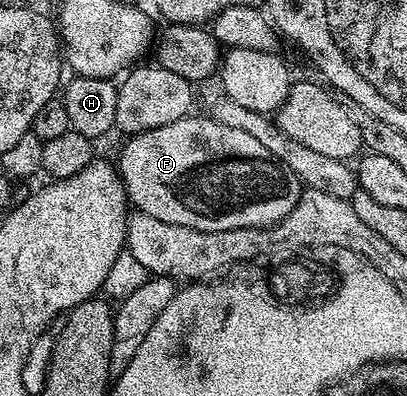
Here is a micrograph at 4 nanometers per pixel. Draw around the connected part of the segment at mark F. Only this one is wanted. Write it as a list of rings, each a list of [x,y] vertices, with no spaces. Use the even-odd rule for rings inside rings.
[[[191,114],[182,120],[168,122],[168,126],[156,126],[156,130],[135,132],[127,140],[130,141],[119,150],[118,160],[116,159],[118,177],[122,179],[122,185],[126,187],[127,201],[137,211],[148,214],[152,218],[160,218],[160,222],[172,222],[176,226],[188,226],[205,232],[223,232],[224,230],[240,230],[241,228],[270,228],[290,213],[292,206],[296,206],[296,202],[302,197],[304,191],[304,185],[298,179],[298,175],[284,167],[275,156],[268,154],[268,150],[264,150],[264,146],[260,146],[260,142],[256,142],[256,138],[252,138],[252,134],[248,134],[242,128],[224,126],[213,118],[205,120],[202,116]]]

